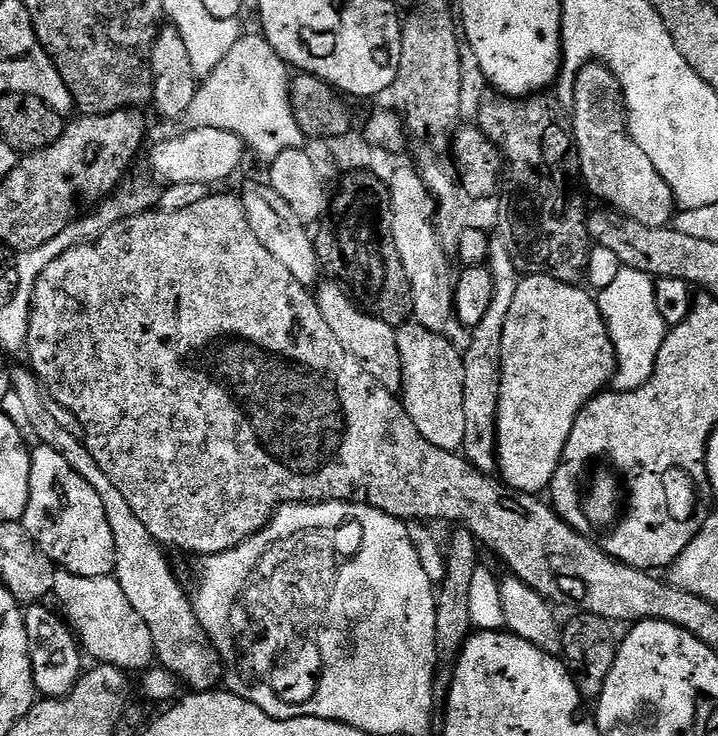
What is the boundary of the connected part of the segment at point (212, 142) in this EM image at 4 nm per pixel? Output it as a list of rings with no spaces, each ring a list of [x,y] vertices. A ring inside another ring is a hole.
[[[204,128],[185,131],[184,136],[164,140],[152,152],[152,172],[165,185],[198,182],[215,186],[219,180],[228,180],[240,168],[246,145],[238,134],[226,130]],[[160,179],[160,180],[159,180]]]

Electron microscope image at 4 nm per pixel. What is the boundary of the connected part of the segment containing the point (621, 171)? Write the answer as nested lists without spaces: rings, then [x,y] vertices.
[[[589,62],[579,71],[575,73],[574,83],[572,88],[572,112],[570,108],[570,123],[572,125],[572,135],[574,137],[574,152],[578,157],[578,164],[580,160],[580,172],[584,175],[584,180],[588,183],[588,188],[596,196],[601,196],[605,200],[609,209],[618,211],[624,216],[629,216],[631,220],[642,222],[651,228],[663,228],[673,219],[674,216],[674,201],[672,199],[672,188],[662,178],[662,174],[658,174],[658,170],[654,166],[654,162],[650,162],[650,158],[646,158],[644,151],[637,146],[632,137],[628,134],[628,114],[625,111],[624,94],[620,88],[619,80],[615,74],[603,62]]]

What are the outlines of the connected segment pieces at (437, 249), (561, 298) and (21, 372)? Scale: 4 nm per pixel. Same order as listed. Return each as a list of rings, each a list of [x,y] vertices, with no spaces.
[[[415,167],[400,168],[393,174],[392,180],[387,181],[390,194],[390,206],[392,207],[392,233],[394,234],[394,246],[402,258],[402,266],[406,270],[406,278],[412,287],[412,316],[415,323],[423,328],[435,327],[436,320],[452,320],[454,309],[452,307],[452,293],[454,291],[454,271],[448,265],[448,256],[440,245],[440,236],[432,225],[432,219],[438,216],[438,201],[432,195],[432,191],[426,186],[426,182],[420,177]]]
[[[524,276],[518,290],[514,290],[514,303],[510,306],[510,314],[506,314],[506,326],[502,326],[496,463],[507,487],[516,492],[533,494],[548,489],[578,414],[588,401],[613,383],[615,372],[615,348],[607,323],[600,313],[597,297],[583,287],[549,276]]]
[[[27,365],[15,367],[14,370],[14,394],[17,403],[20,403],[26,411],[25,423],[40,438],[43,445],[50,446],[62,453],[73,470],[96,490],[104,506],[105,516],[110,524],[115,542],[116,566],[115,575],[124,577],[127,564],[129,576],[120,580],[122,592],[134,610],[137,610],[146,626],[150,629],[154,642],[154,654],[161,667],[170,669],[189,689],[195,692],[213,691],[223,679],[223,664],[220,655],[213,647],[208,634],[202,630],[194,614],[189,593],[184,592],[179,582],[172,580],[172,568],[168,560],[163,556],[161,545],[152,539],[152,535],[146,530],[146,526],[138,521],[138,516],[130,508],[130,504],[123,498],[110,478],[103,473],[94,456],[90,454],[83,441],[71,432],[81,431],[78,418],[70,414],[64,408],[53,407],[53,412],[46,404],[47,399],[42,391],[42,385],[35,376],[34,371]]]

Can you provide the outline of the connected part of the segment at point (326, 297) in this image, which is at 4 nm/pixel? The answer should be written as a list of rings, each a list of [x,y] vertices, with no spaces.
[[[321,283],[314,292],[316,305],[322,310],[322,318],[326,318],[326,326],[334,330],[334,338],[342,342],[344,349],[355,360],[359,360],[387,392],[399,393],[404,386],[404,375],[402,374],[402,358],[398,354],[396,328],[368,315],[339,284],[327,283]]]

